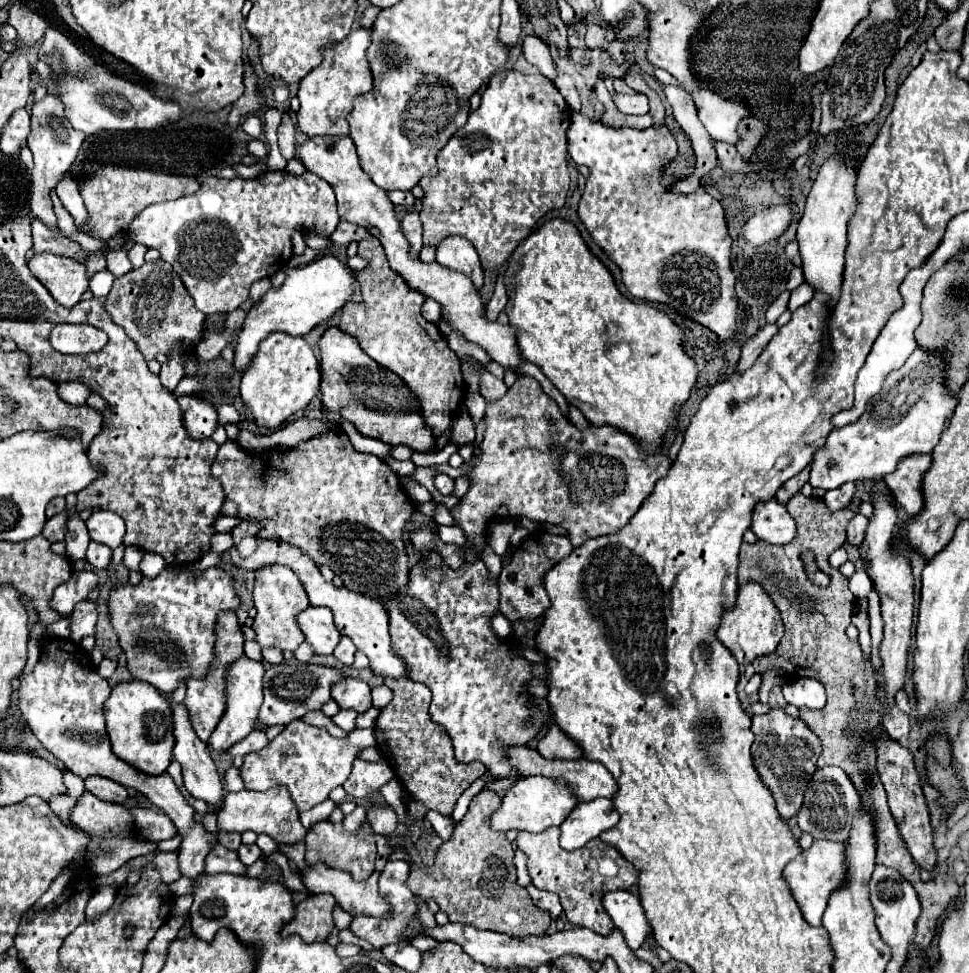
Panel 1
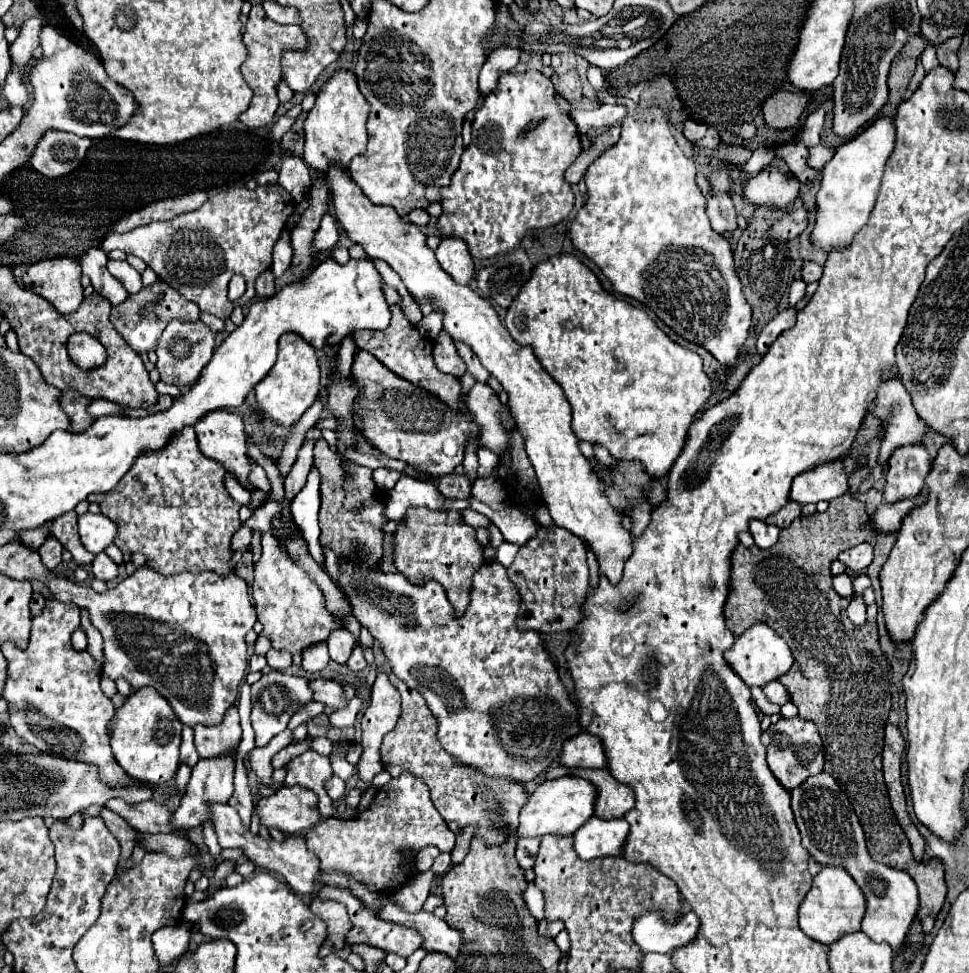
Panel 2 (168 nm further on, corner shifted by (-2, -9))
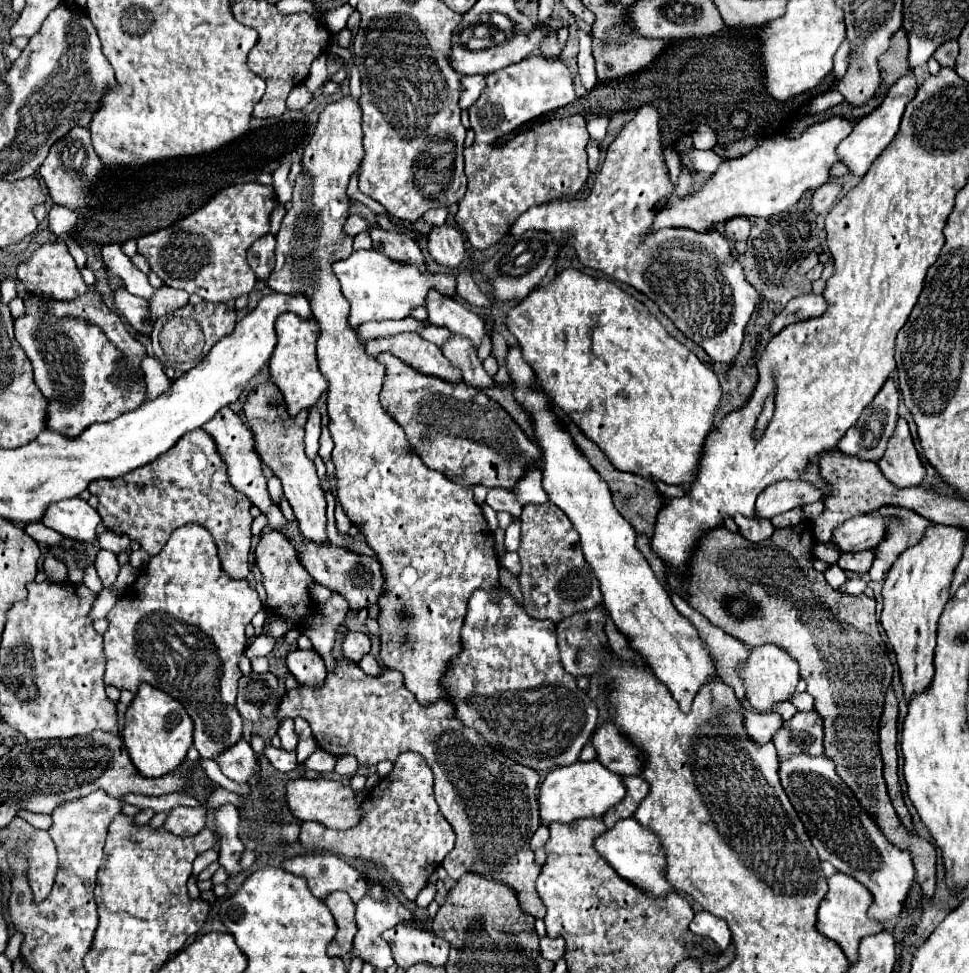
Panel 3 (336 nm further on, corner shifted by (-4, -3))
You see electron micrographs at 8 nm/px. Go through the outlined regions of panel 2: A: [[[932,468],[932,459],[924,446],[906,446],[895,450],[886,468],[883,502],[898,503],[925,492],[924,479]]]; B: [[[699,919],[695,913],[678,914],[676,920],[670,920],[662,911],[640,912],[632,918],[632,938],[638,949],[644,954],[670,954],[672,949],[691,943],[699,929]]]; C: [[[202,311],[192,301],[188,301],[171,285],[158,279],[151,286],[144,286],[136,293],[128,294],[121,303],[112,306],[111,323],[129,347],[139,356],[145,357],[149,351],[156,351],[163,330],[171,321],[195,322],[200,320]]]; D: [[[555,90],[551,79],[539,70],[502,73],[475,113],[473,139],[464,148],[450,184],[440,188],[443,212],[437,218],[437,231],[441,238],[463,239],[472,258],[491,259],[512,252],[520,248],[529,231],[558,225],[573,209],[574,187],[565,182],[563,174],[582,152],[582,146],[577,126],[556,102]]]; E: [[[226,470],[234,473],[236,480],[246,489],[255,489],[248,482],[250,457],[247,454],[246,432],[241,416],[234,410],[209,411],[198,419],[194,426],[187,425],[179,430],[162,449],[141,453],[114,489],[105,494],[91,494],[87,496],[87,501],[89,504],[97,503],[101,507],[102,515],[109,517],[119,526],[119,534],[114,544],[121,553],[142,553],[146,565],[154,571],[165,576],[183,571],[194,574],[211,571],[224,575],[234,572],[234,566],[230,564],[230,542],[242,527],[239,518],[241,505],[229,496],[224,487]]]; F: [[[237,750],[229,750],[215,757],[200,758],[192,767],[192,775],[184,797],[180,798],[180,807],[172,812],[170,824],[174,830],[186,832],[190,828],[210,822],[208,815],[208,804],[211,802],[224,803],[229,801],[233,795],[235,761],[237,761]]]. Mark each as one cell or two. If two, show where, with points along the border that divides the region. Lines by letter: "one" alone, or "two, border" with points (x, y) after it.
A: one
B: one
C: one
D: one
E: two, border (194, 426), (193, 430), (198, 448), (207, 456), (218, 460), (226, 469)
F: one

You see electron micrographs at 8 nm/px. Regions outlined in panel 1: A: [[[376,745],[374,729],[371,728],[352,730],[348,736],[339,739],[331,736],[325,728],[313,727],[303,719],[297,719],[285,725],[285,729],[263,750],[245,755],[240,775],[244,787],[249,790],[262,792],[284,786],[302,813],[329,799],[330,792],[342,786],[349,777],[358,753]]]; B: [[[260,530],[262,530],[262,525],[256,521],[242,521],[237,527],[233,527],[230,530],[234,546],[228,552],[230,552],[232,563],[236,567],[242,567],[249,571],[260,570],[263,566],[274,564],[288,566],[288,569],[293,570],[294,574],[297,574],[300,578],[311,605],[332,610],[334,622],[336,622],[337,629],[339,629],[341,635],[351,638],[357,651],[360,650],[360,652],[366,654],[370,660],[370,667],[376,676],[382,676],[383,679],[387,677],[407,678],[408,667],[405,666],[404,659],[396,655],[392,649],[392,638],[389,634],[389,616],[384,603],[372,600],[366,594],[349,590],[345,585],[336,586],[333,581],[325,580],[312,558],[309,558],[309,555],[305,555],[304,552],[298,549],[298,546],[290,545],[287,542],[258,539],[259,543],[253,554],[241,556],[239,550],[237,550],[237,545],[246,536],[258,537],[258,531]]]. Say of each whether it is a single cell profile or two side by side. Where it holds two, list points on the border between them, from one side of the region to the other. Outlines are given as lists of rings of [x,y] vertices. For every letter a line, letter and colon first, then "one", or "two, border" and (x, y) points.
A: one
B: one

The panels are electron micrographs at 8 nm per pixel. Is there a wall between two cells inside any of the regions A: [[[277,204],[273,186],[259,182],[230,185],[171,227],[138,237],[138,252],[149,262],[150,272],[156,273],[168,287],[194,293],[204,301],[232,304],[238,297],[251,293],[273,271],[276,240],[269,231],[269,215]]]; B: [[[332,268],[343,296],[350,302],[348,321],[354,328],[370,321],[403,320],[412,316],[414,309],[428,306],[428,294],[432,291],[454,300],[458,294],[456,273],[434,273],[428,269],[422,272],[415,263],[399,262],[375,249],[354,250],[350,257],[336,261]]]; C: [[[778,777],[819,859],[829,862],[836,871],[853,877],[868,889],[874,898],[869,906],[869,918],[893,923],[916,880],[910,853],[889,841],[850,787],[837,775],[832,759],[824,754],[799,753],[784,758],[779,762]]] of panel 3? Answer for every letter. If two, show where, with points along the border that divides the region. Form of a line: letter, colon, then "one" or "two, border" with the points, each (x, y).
A: two, border (269, 233), (267, 232), (257, 238), (246, 249), (245, 253), (247, 264), (259, 281)
B: one
C: one

